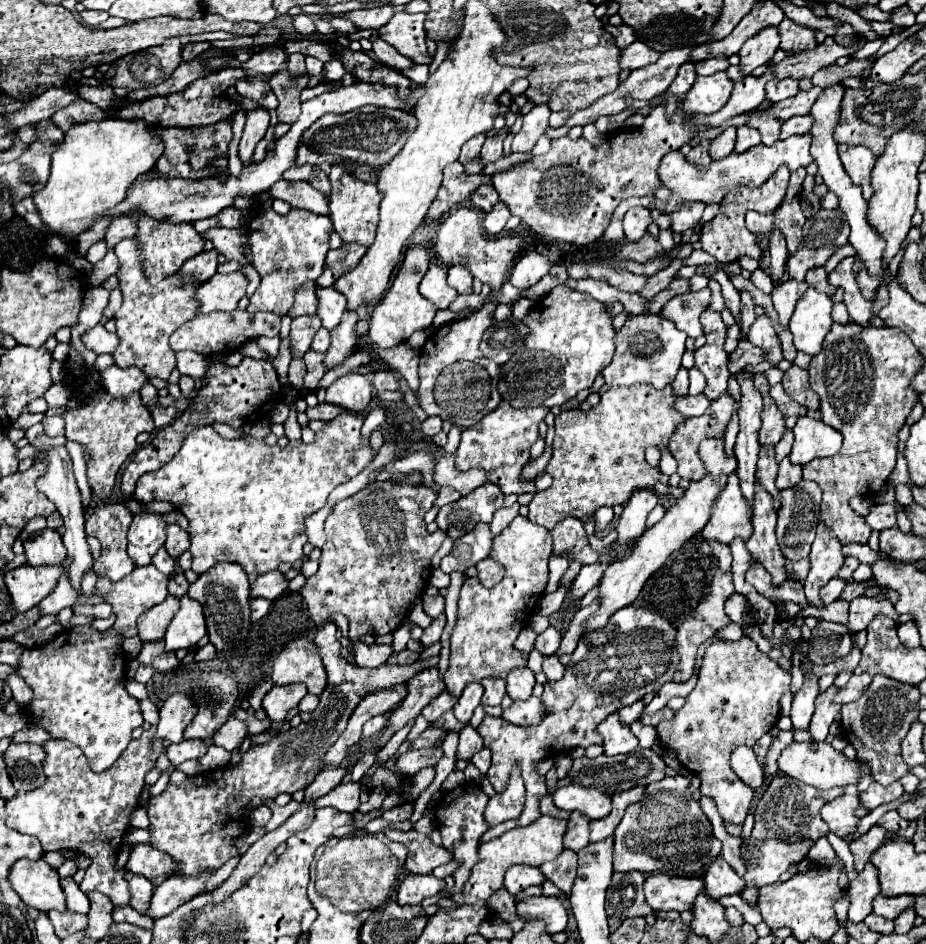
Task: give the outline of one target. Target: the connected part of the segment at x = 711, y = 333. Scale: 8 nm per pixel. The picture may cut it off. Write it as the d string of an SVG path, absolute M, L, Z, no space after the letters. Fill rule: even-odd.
M708 308L700 316L700 324L704 328L706 344L694 352L696 356L696 368L706 378L704 394L710 400L716 400L720 394L726 392L726 384L730 378L728 372L728 354L724 352L724 338L726 338L726 326L720 318L720 312L714 312Z

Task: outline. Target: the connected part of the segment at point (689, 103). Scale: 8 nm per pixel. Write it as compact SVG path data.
M726 72L714 76L698 76L690 92L684 96L684 112L688 114L714 114L718 112L732 94L732 80Z

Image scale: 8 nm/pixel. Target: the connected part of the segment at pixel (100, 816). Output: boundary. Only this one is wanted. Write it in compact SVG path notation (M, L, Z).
M148 698L140 700L139 706L144 721L150 722L152 728L142 732L138 740L132 740L112 768L104 770L102 774L94 774L86 766L86 756L76 744L68 740L48 740L44 742L44 772L48 776L46 784L30 792L18 792L18 796L6 804L6 824L22 834L36 836L44 852L68 848L74 852L84 852L88 858L92 858L80 890L98 890L106 894L112 904L128 904L130 894L128 882L124 880L126 870L114 870L116 850L122 844L128 818L138 806L138 796L144 790L144 776L154 768L156 758L164 752L162 740L154 738L159 721L158 706Z

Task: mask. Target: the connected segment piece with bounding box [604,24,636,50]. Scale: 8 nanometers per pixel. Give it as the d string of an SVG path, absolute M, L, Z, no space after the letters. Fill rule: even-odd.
M606 24L604 28L606 28L606 32L608 32L608 34L612 34L612 36L614 36L616 46L618 46L620 50L622 50L622 48L628 48L628 46L636 40L636 36L634 36L632 28L630 28L630 26L626 26L626 24L620 24L620 26Z

